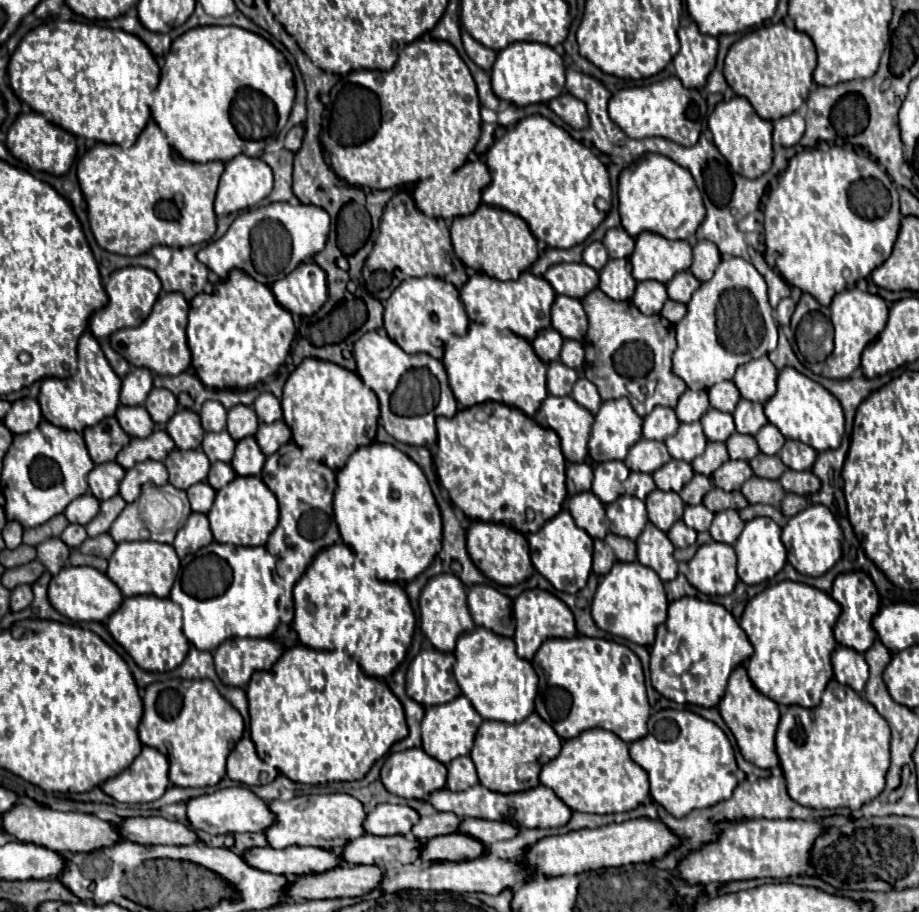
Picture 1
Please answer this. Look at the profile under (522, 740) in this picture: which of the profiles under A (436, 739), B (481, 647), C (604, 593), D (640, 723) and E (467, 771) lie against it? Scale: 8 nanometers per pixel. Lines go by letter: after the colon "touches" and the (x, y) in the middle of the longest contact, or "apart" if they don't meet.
A: touches (474, 736)
B: touches (506, 721)
C: apart
D: touches (548, 724)
E: touches (475, 768)

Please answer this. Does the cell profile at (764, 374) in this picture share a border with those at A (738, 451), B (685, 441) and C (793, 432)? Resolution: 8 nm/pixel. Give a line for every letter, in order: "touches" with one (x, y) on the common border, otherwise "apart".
A: apart
B: apart
C: touches (775, 388)

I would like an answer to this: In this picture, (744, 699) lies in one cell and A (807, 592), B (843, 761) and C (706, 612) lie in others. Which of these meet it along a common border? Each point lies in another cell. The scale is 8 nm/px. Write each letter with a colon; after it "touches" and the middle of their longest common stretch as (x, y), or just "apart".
A: touches (758, 689)
B: touches (774, 738)
C: touches (727, 682)

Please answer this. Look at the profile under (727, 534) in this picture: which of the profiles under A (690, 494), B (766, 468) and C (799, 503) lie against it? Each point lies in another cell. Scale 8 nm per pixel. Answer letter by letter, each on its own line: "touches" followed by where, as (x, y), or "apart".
A: apart
B: apart
C: apart

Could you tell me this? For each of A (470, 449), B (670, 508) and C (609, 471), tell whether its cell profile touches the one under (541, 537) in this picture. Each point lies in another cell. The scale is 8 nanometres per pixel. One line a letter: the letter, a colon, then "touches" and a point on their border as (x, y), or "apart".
A: touches (545, 522)
B: apart
C: apart

